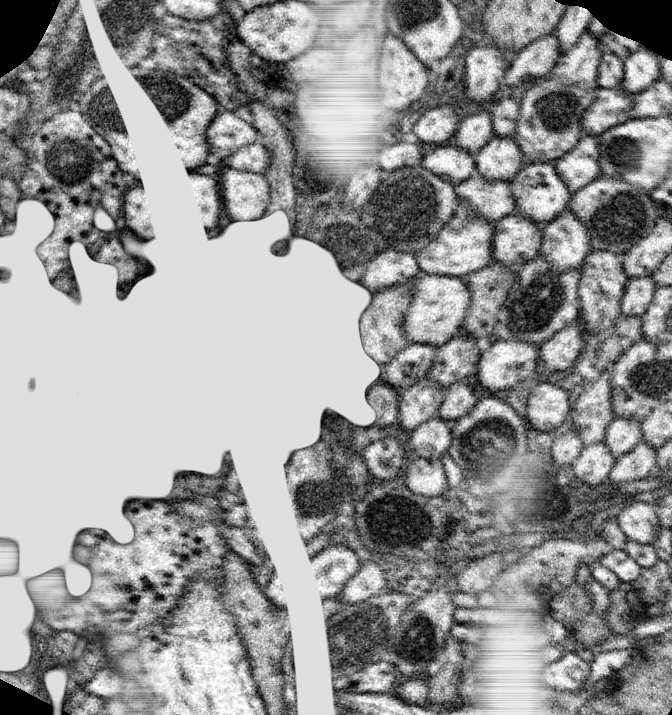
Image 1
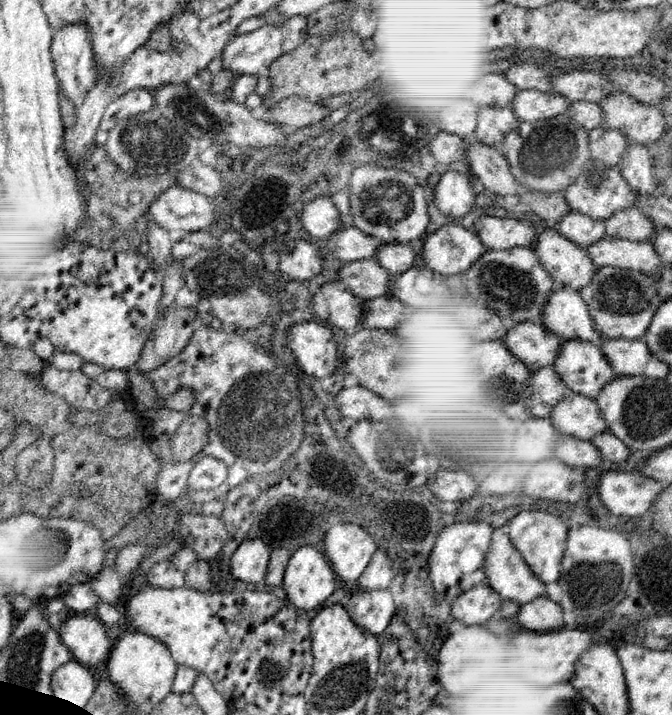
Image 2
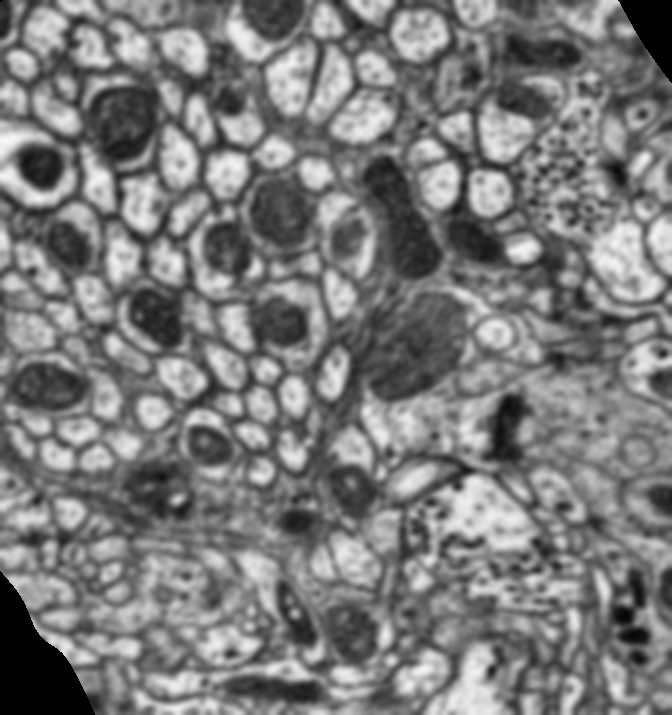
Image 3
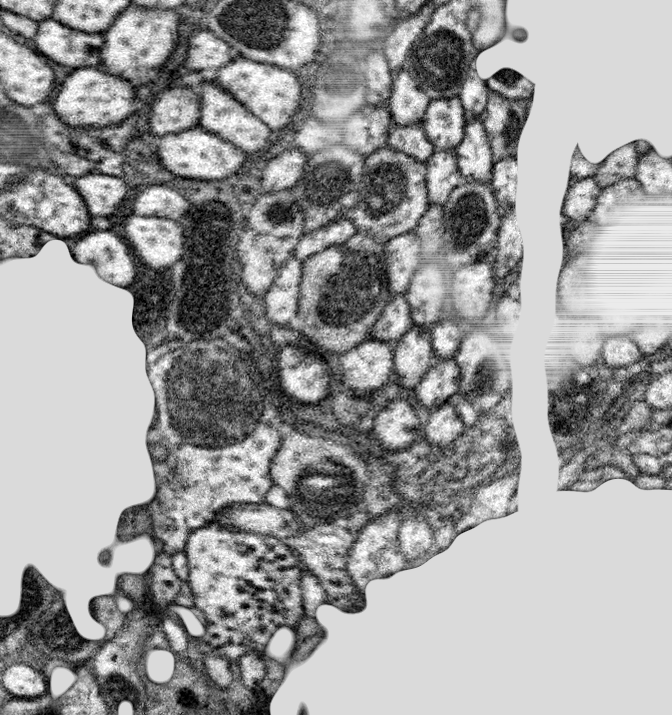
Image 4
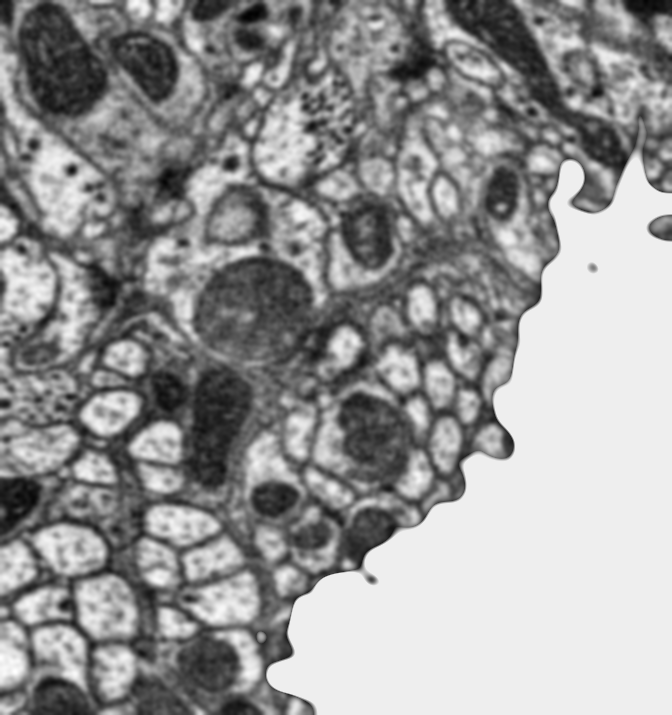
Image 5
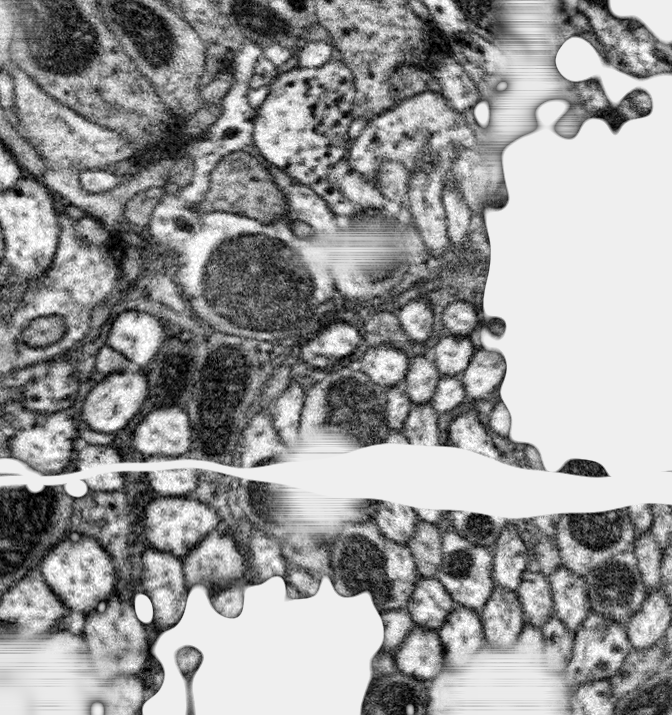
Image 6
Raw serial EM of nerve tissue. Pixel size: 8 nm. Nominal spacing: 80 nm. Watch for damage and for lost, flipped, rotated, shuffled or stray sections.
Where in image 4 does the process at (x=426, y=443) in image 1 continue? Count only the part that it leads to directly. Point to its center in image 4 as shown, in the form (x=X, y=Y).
(x=443, y=380)

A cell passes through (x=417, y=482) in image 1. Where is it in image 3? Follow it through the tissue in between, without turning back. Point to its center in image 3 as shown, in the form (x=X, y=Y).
(x=261, y=472)

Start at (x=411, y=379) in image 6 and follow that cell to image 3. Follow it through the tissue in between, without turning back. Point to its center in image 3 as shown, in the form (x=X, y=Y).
(x=260, y=404)

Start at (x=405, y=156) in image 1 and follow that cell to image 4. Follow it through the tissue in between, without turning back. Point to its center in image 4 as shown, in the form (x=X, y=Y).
(x=315, y=135)

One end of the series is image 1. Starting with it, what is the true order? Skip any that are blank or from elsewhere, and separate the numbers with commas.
1, 2, 3, 4, 5, 6

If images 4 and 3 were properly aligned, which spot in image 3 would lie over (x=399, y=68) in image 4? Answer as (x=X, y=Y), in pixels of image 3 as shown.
(x=171, y=106)

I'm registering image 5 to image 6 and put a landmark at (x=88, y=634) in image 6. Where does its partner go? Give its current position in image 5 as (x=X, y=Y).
(x=73, y=589)

